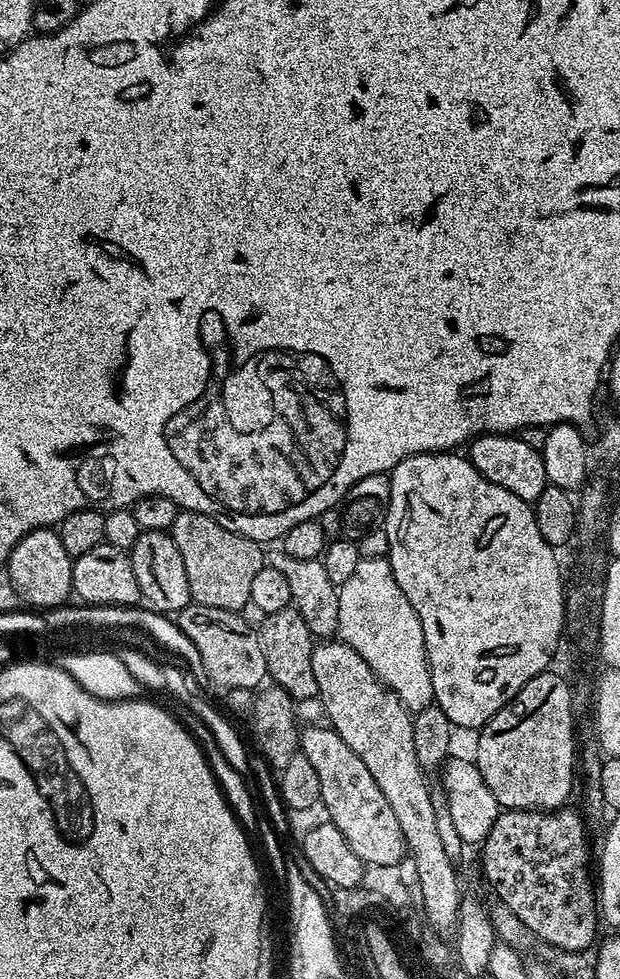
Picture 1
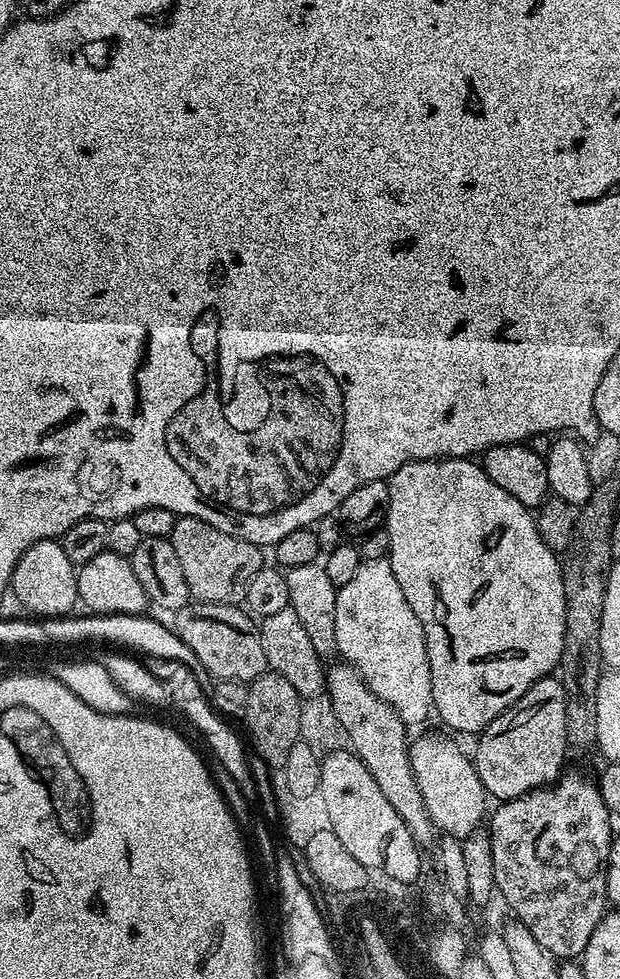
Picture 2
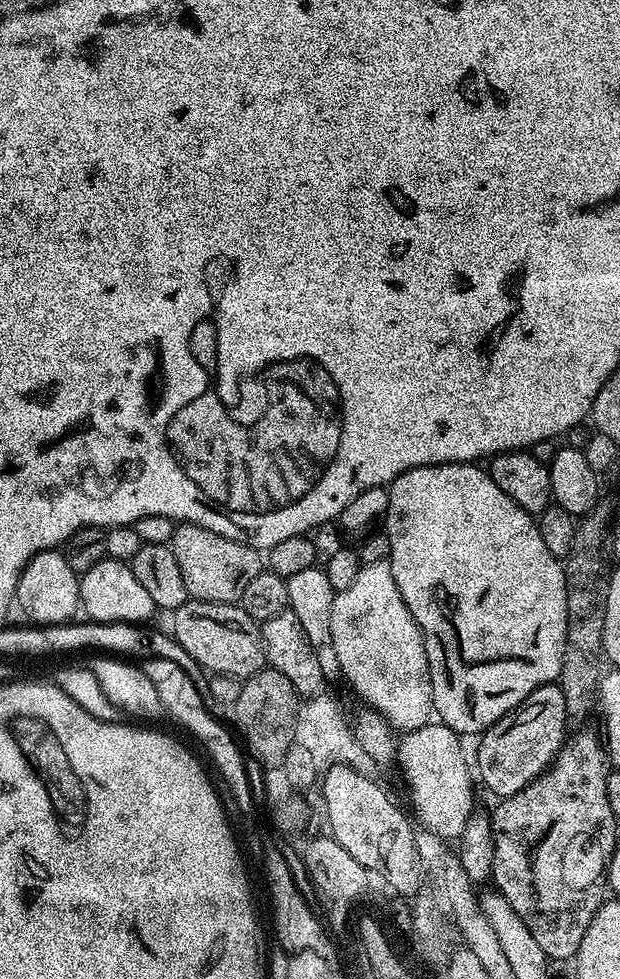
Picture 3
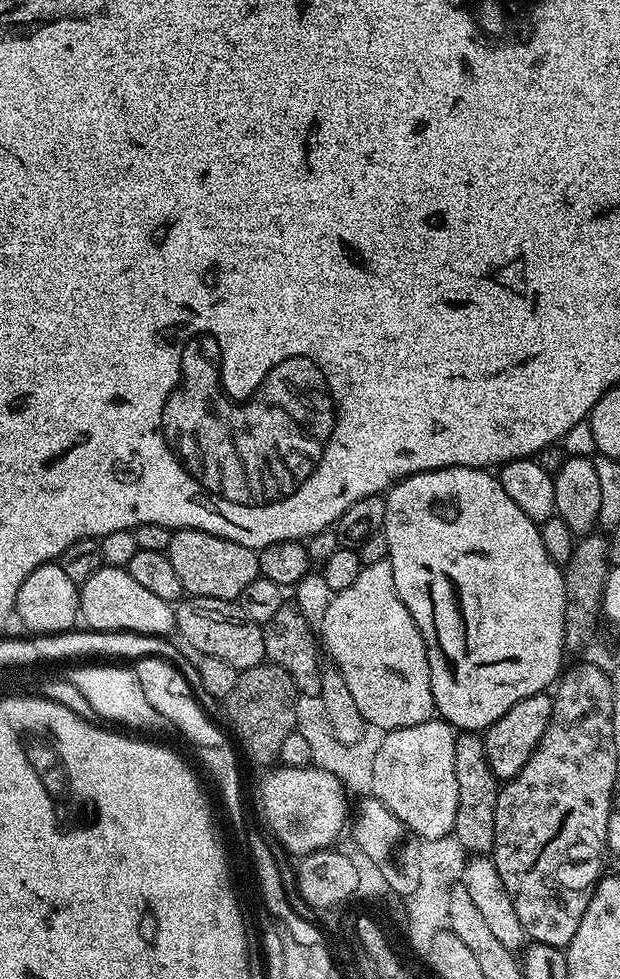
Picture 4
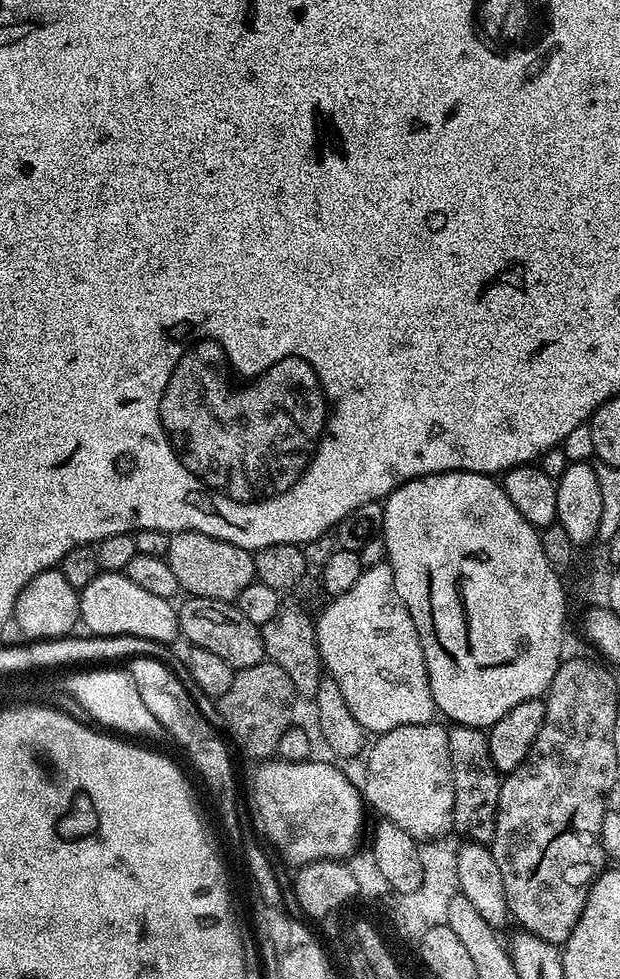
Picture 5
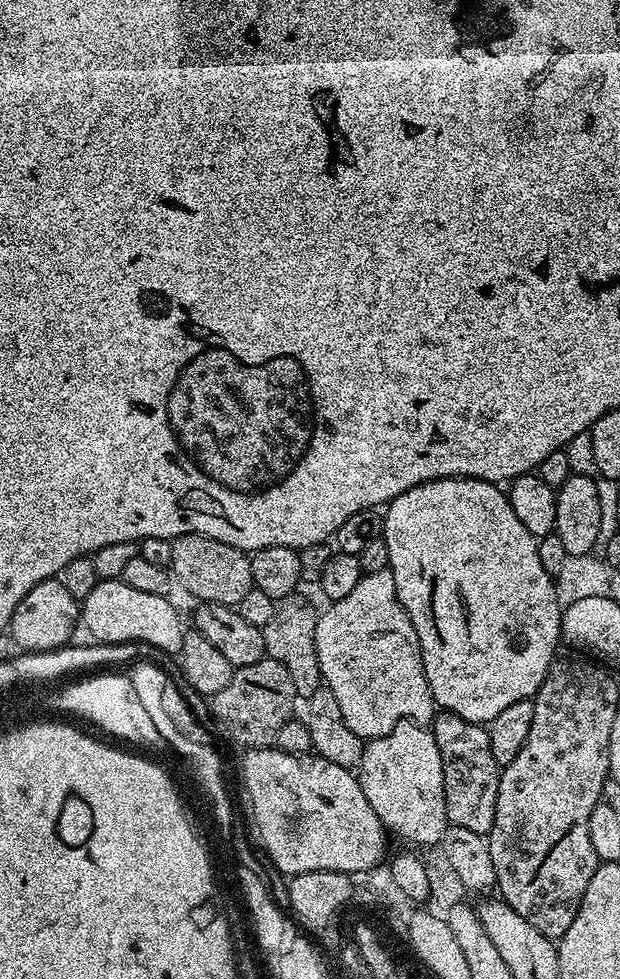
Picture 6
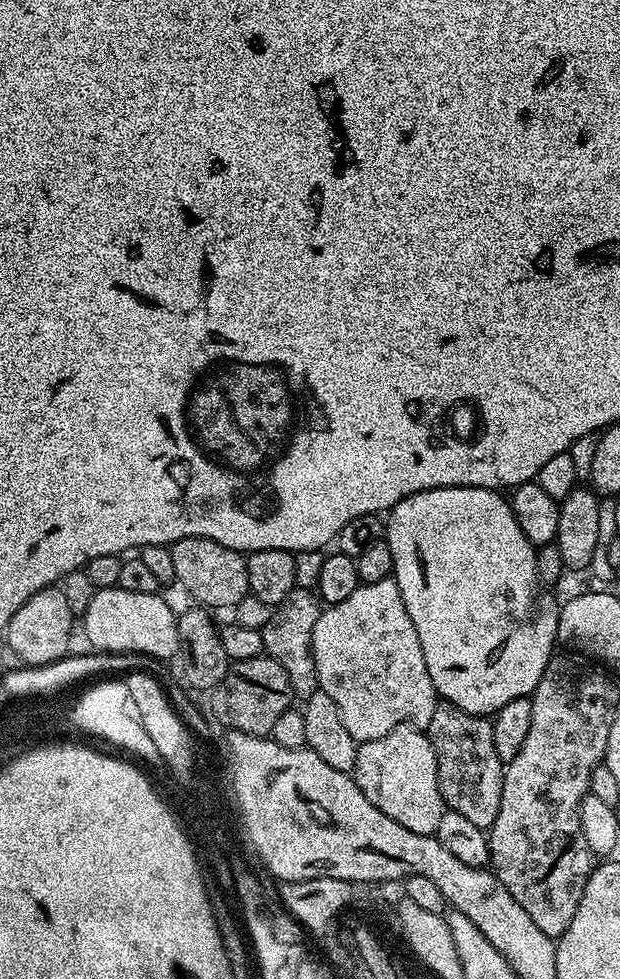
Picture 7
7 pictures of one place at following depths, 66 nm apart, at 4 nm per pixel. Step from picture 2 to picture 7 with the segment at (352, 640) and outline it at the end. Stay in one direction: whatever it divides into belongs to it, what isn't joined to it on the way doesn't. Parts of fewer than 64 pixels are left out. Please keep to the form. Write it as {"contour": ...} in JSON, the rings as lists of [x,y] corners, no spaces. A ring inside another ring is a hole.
{"contour":[[[395,579],[361,584],[350,598],[327,605],[314,626],[312,653],[319,691],[334,698],[343,725],[356,741],[382,738],[399,724],[427,729],[438,697]]]}

